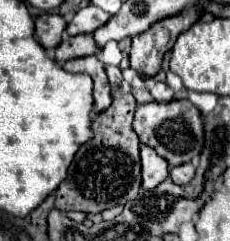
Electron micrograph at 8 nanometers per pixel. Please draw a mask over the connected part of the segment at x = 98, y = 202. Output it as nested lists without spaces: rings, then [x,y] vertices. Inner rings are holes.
[[[106,65],[106,73],[112,87],[112,105],[98,113],[92,121],[94,137],[78,149],[66,181],[56,191],[56,207],[62,211],[84,211],[100,213],[114,205],[124,205],[132,201],[142,191],[140,175],[140,141],[132,129],[132,117],[136,111],[136,101],[132,97],[132,87],[124,81],[120,67]]]

